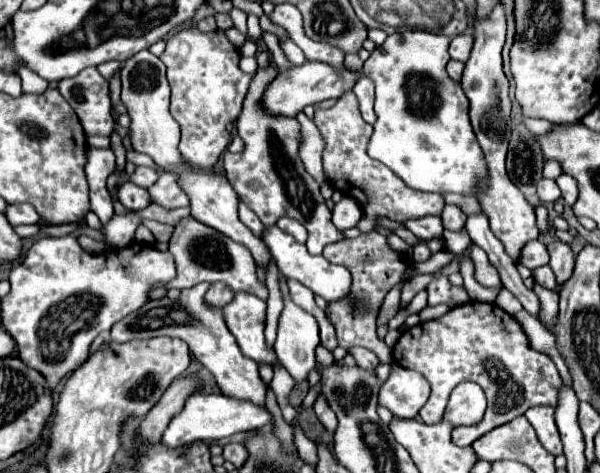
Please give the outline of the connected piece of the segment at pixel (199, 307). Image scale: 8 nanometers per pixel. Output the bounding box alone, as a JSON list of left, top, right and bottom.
[111,283,265,405]

